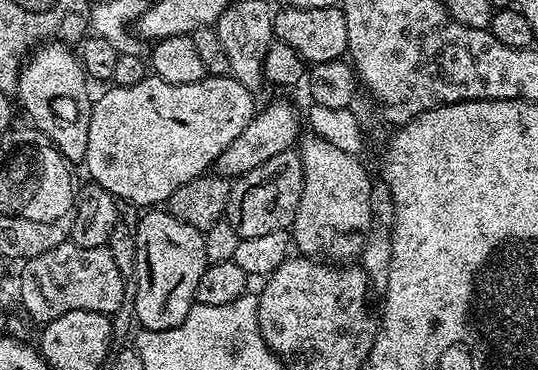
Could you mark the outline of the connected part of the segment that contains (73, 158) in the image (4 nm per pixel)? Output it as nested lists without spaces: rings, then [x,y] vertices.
[[[53,41],[40,46],[26,60],[19,73],[17,96],[24,113],[31,118],[30,126],[41,132],[68,164],[82,164],[89,149],[89,117],[93,95],[87,92],[89,76],[79,64],[78,54],[57,44]]]

